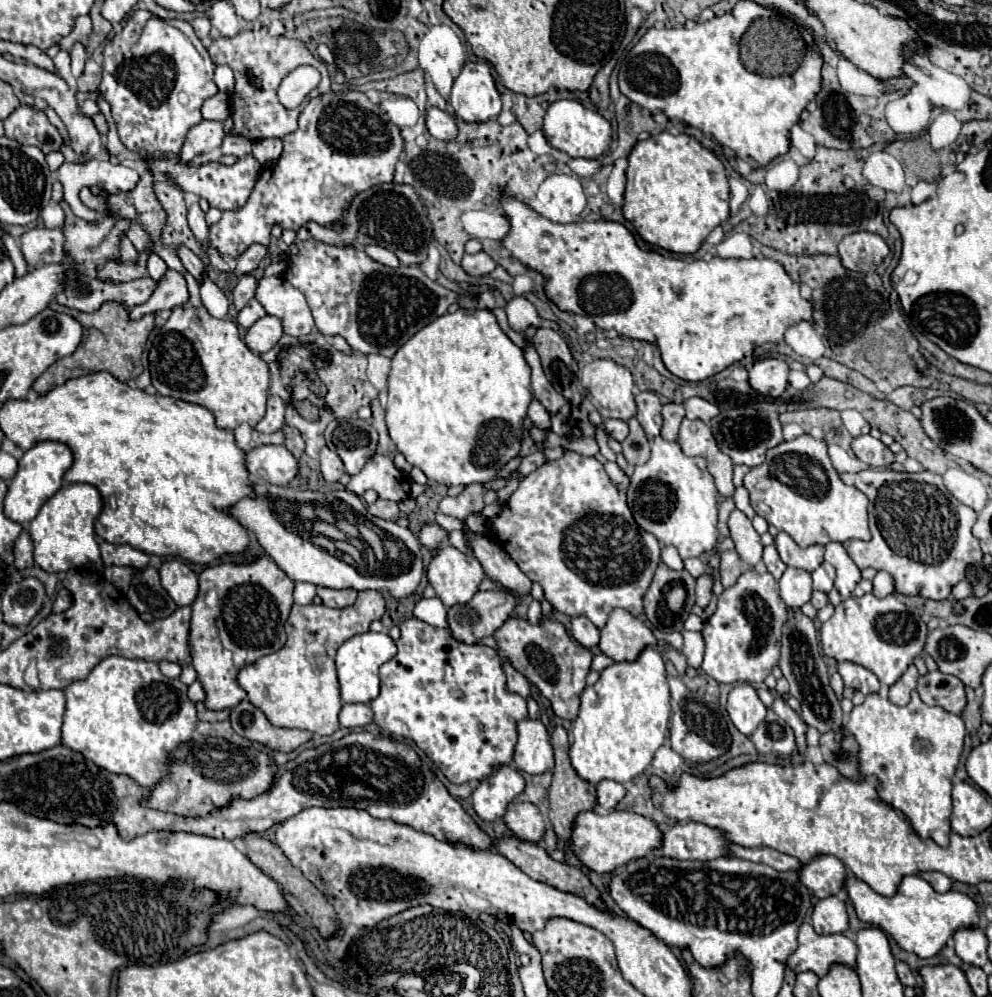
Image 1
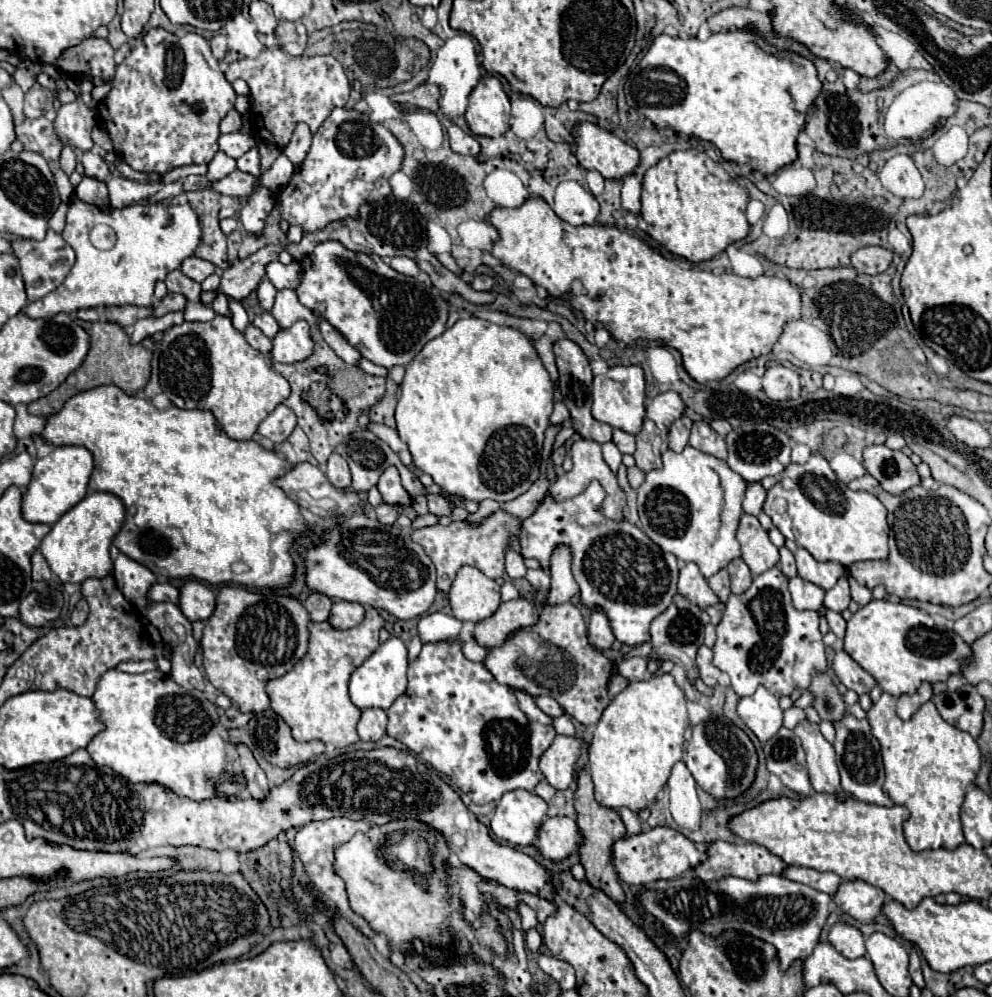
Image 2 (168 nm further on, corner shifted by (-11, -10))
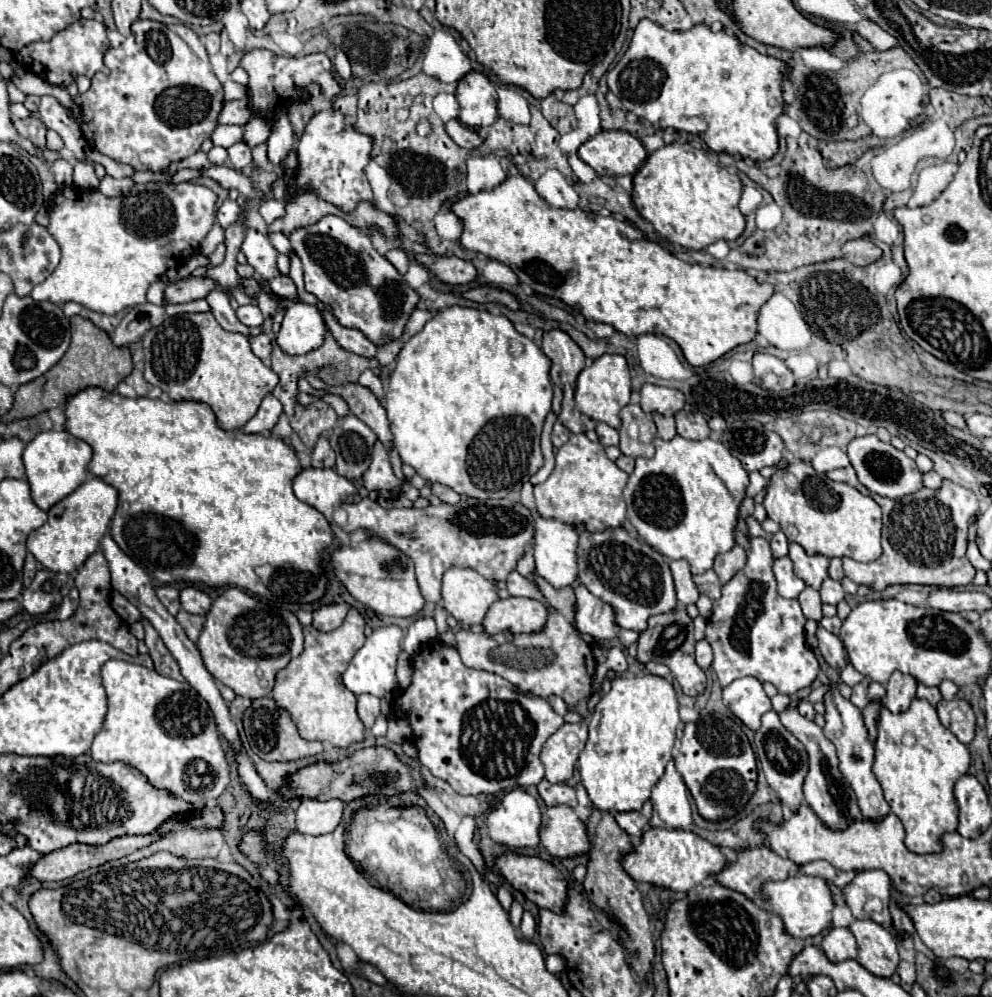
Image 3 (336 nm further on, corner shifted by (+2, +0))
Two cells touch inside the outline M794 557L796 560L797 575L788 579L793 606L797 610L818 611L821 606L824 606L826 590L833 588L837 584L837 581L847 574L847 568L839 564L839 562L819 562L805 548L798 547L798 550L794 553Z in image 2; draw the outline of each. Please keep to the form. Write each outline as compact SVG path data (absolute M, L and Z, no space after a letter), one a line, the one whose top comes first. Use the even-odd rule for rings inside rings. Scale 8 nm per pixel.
M798 547L794 557L797 575L825 591L833 588L847 574L847 568L839 562L819 562L805 548Z
M799 575L788 579L788 587L792 603L797 610L818 611L824 606L825 590L819 586L807 582Z

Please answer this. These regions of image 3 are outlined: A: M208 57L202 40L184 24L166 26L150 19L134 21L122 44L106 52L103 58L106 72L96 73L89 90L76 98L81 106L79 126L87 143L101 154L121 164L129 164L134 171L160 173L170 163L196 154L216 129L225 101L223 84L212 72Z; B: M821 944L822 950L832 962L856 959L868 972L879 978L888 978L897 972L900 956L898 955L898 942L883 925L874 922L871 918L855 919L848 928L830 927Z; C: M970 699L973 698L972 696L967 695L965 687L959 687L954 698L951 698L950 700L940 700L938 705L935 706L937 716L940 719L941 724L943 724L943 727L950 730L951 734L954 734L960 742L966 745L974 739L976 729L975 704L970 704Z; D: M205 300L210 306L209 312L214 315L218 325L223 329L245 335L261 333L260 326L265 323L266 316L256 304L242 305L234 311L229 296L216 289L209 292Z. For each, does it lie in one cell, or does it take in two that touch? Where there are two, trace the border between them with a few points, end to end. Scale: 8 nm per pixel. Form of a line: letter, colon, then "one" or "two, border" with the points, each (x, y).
A: one
B: two, border (849, 926), (856, 943), (856, 958)
C: one
D: two, border (236, 311), (235, 316), (242, 323), (250, 327), (259, 327)

